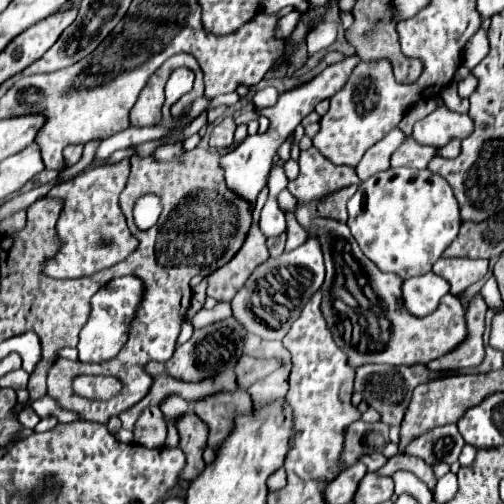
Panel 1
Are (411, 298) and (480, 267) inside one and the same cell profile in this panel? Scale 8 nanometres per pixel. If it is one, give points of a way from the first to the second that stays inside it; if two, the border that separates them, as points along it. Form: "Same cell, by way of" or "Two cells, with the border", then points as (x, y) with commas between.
Two cells, with the border (432, 271), (448, 282), (450, 285), (449, 293)

